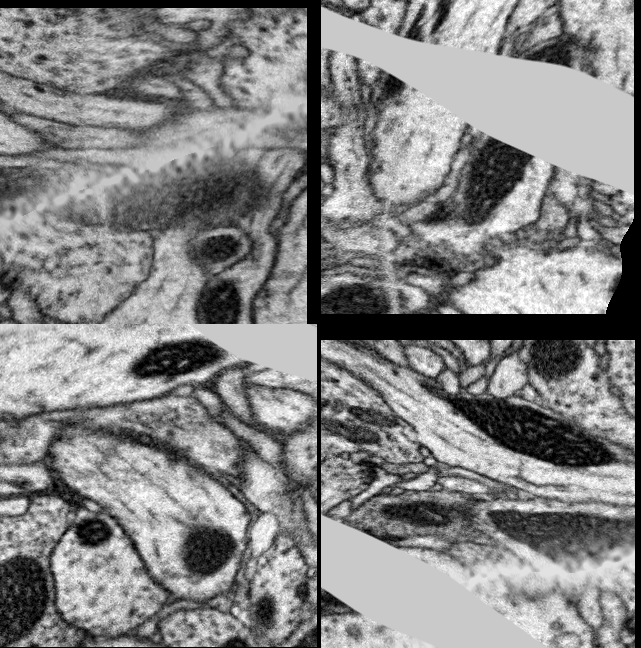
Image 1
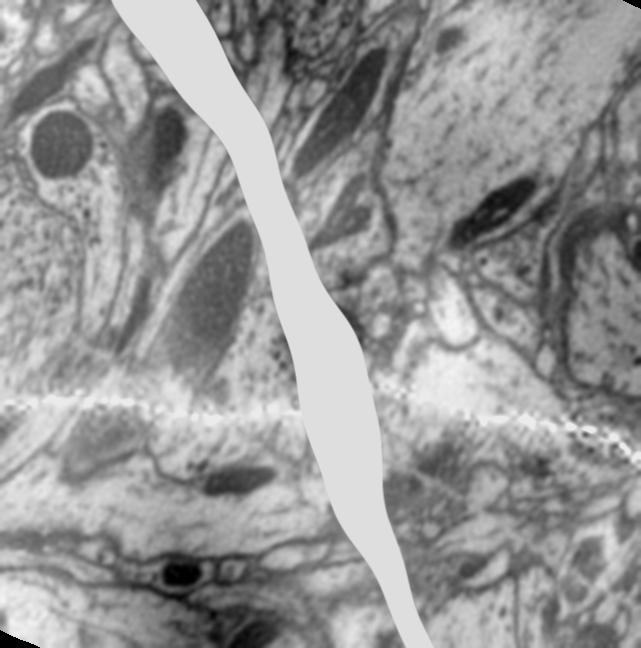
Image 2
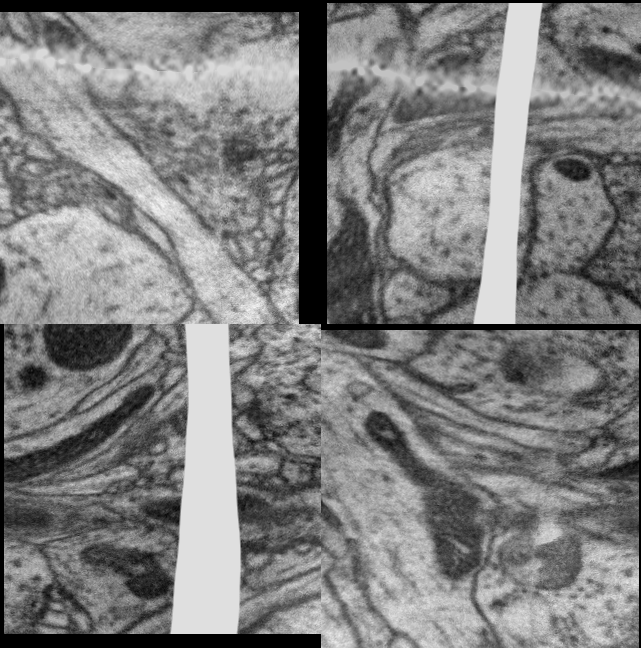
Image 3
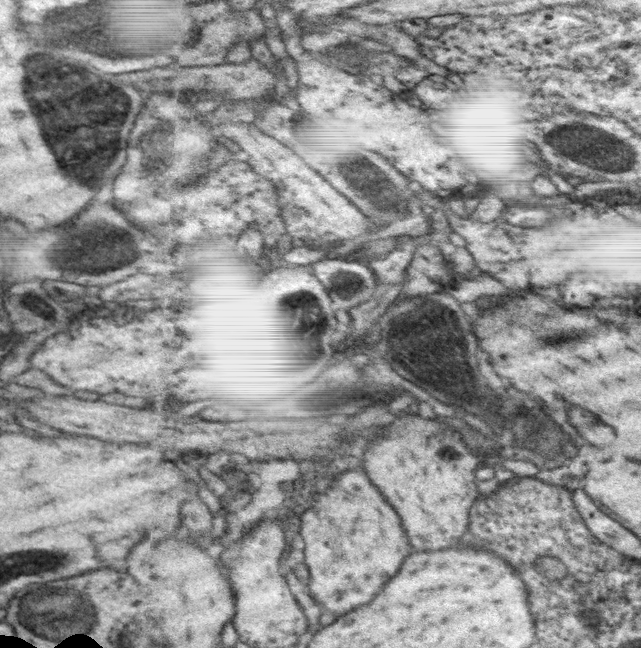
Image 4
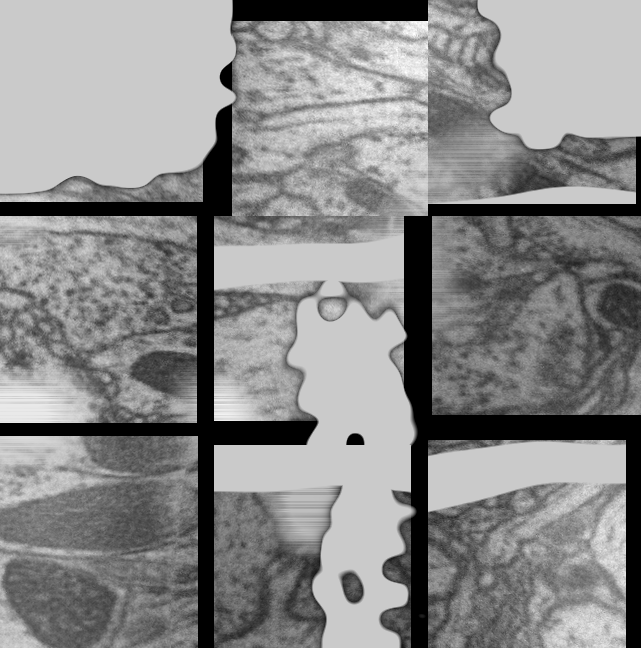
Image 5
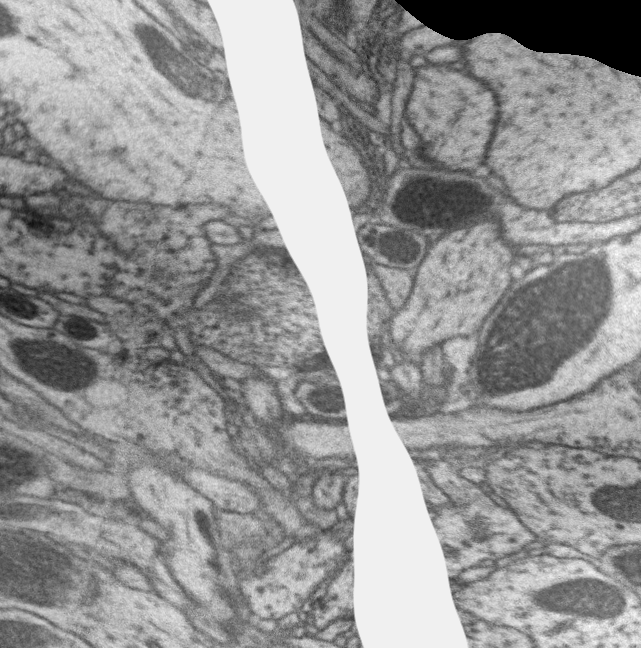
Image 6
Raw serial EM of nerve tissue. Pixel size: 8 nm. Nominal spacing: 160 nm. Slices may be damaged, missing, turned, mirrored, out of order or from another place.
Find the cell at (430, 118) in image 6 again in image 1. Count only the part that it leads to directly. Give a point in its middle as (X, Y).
(192, 540)

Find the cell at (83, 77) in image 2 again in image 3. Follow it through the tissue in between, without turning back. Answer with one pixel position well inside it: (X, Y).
(147, 357)

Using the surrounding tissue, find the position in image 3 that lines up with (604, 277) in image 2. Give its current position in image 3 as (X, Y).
(532, 150)

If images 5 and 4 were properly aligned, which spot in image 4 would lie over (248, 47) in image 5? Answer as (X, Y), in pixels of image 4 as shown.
(228, 1)

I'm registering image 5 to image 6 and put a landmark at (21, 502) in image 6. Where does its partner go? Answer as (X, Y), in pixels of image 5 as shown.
(84, 578)

